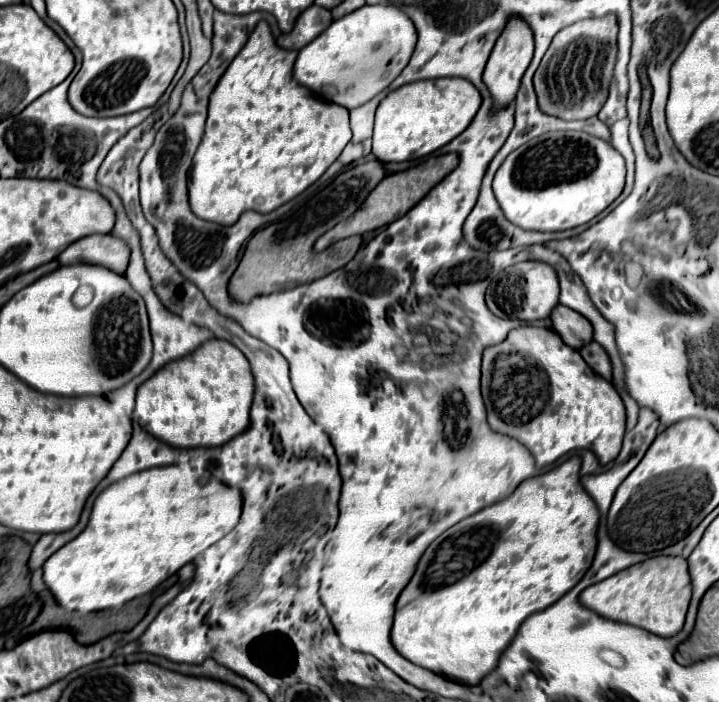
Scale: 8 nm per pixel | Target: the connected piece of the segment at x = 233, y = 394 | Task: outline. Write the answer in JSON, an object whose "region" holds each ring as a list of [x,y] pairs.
{"region":[[[209,340],[193,354],[169,362],[153,378],[137,388],[137,406],[133,422],[137,422],[153,438],[171,448],[213,448],[223,446],[249,426],[249,408],[253,400],[253,376],[247,358],[225,340]]]}

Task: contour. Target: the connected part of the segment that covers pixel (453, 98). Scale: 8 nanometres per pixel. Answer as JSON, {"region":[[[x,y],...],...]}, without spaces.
{"region":[[[441,78],[439,82],[419,80],[419,82],[405,84],[389,92],[377,108],[375,132],[373,132],[373,156],[381,162],[407,162],[407,160],[425,158],[435,150],[443,148],[445,144],[449,144],[453,138],[457,138],[469,126],[479,106],[481,106],[481,96],[477,88],[463,78]]]}

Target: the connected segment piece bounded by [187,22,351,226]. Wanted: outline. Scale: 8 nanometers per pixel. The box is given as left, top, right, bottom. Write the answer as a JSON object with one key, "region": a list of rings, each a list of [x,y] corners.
{"region":[[[259,22],[239,56],[221,76],[209,100],[205,134],[195,152],[187,184],[189,206],[197,218],[233,226],[247,210],[261,214],[273,212],[317,182],[351,140],[347,108],[327,102],[309,88],[293,82],[295,58],[297,52],[279,48],[267,22]]]}

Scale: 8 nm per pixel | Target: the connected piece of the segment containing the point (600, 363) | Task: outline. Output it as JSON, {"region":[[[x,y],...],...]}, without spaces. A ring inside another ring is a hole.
{"region":[[[591,342],[589,346],[581,348],[579,354],[581,354],[583,360],[593,368],[593,372],[603,374],[605,380],[611,380],[611,362],[609,362],[605,350],[603,350],[597,342]]]}

